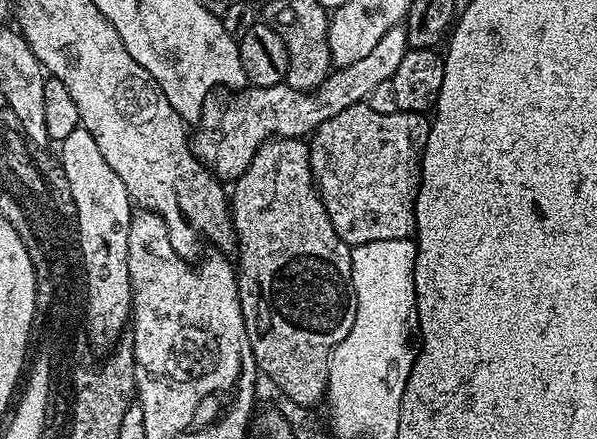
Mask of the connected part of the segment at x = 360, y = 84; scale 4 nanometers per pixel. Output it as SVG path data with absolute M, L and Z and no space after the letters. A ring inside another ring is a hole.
M397 25L386 29L386 34L382 36L382 41L374 45L374 49L367 57L362 57L354 61L354 65L333 70L320 83L314 91L299 91L289 87L287 83L279 83L273 87L254 87L237 90L229 97L225 103L220 103L220 95L213 93L204 102L204 113L200 116L200 122L191 136L192 154L200 158L201 163L221 181L235 181L239 175L246 173L250 161L256 156L256 151L264 143L273 137L291 137L293 139L304 139L311 136L317 127L322 125L322 121L330 121L334 117L355 103L365 102L370 93L370 89L380 85L382 81L392 80L394 73L398 69L398 64L402 57L410 50L408 38L403 26Z

